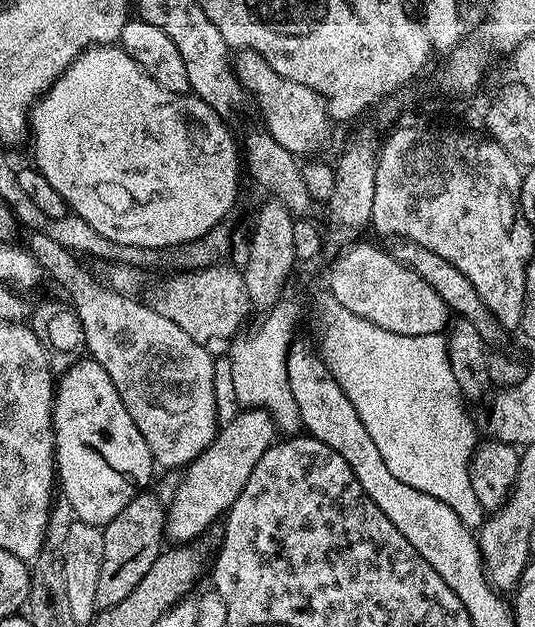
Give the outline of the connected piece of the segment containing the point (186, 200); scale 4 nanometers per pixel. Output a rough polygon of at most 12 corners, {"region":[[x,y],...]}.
{"region":[[122,47],[31,105],[34,167],[115,243],[199,240],[241,148]]}

